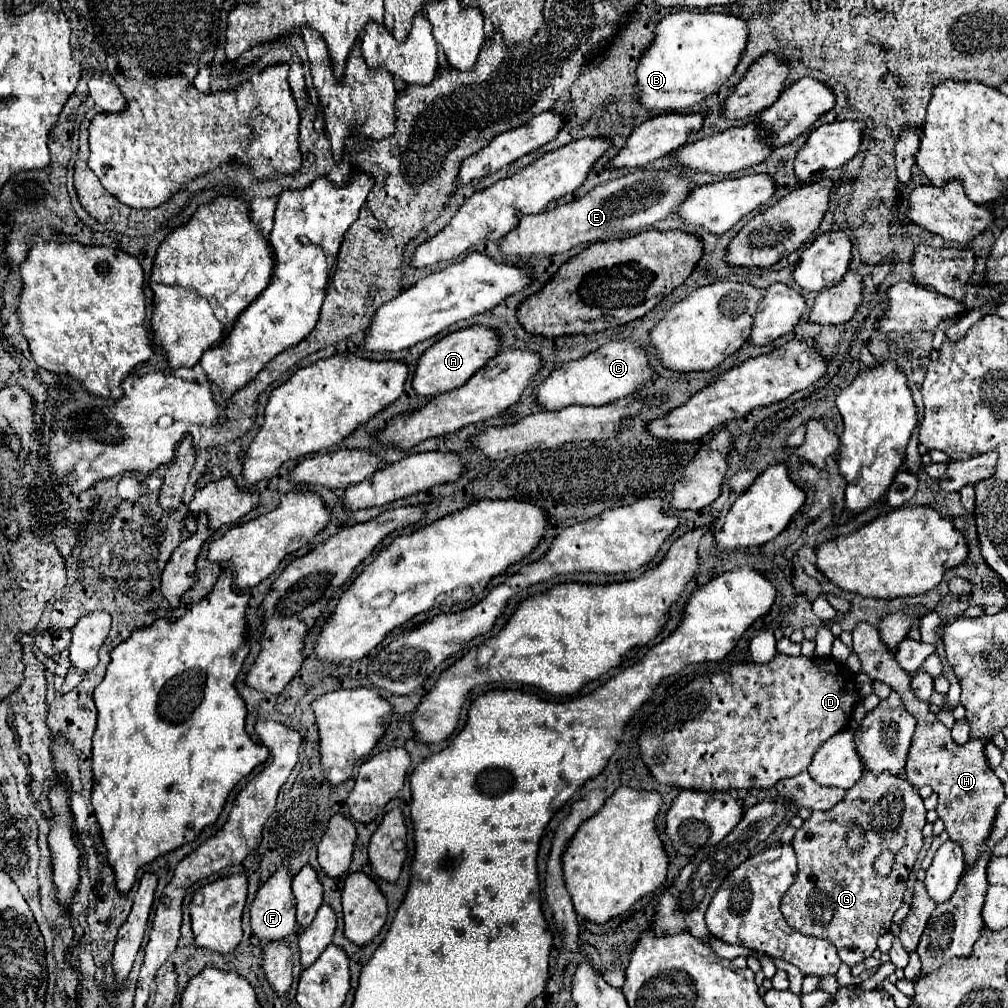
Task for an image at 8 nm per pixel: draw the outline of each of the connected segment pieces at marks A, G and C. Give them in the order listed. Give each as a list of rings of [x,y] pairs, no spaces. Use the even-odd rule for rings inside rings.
[[[470,326],[458,332],[452,332],[444,336],[442,340],[434,342],[418,360],[416,372],[414,372],[414,392],[418,396],[436,396],[446,390],[454,390],[462,386],[476,370],[480,370],[492,356],[496,356],[500,342],[494,334],[494,330],[486,326]]]
[[[864,770],[862,778],[852,788],[846,790],[846,796],[834,808],[812,812],[812,816],[804,820],[802,828],[796,832],[792,848],[798,858],[798,874],[796,882],[784,894],[780,904],[786,922],[800,934],[816,936],[834,944],[838,948],[840,960],[846,962],[848,966],[854,966],[864,958],[872,956],[878,938],[890,930],[892,916],[904,902],[902,898],[906,892],[908,874],[922,848],[924,824],[926,824],[924,802],[904,774],[890,774],[890,772],[872,774],[870,770]],[[854,820],[860,820],[868,830],[868,846],[864,846],[864,852],[860,852],[860,856],[852,856],[848,848],[844,848],[844,832],[848,832],[848,824],[852,824]],[[886,848],[896,852],[896,862],[892,866],[892,872],[886,878],[880,878],[874,874],[872,862]]]
[[[616,340],[600,346],[598,350],[590,352],[584,358],[558,366],[538,384],[534,392],[534,400],[544,410],[562,410],[572,404],[604,406],[620,398],[632,396],[648,378],[652,378],[652,370],[648,366],[644,350],[636,342]]]

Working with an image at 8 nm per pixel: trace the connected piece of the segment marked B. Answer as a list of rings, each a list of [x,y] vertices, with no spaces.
[[[678,10],[664,16],[656,28],[650,46],[644,50],[636,64],[636,96],[644,110],[662,110],[662,112],[684,112],[690,106],[702,102],[706,96],[714,94],[734,72],[740,62],[740,54],[746,46],[746,22],[732,14],[716,14],[716,12],[694,12],[694,10]]]

